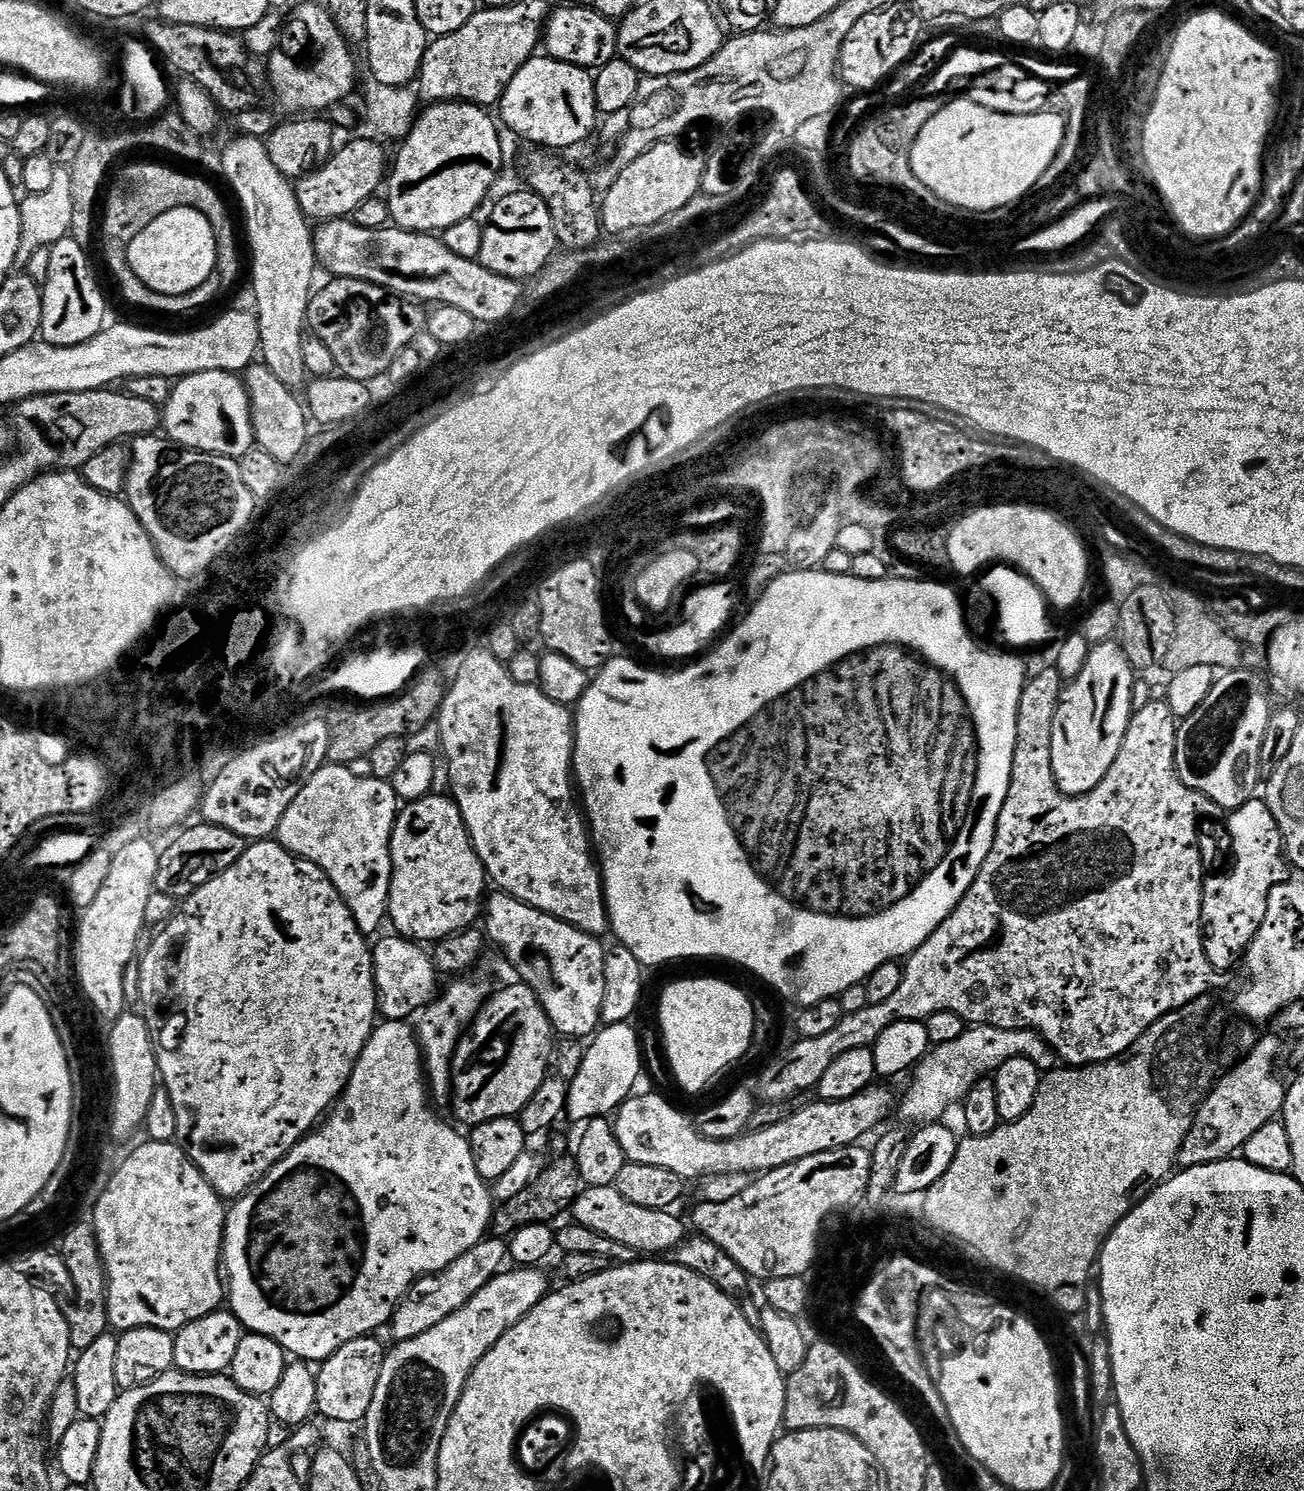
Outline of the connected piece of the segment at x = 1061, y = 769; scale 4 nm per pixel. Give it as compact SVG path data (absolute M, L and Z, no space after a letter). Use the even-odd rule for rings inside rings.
M1105 642L1097 643L1091 649L1081 672L1065 683L1054 714L1054 734L1050 742L1054 778L1062 794L1087 796L1090 790L1094 790L1094 786L1102 782L1102 778L1106 778L1110 766L1114 766L1114 758L1118 758L1118 750L1122 750L1128 723L1132 721L1132 691L1137 677L1128 656L1119 643Z

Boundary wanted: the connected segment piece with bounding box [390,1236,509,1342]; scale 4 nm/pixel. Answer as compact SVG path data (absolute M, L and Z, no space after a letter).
M494 1236L485 1237L470 1250L455 1259L450 1266L440 1272L419 1278L411 1285L407 1294L396 1305L390 1321L395 1341L408 1341L438 1326L443 1319L454 1311L461 1309L478 1292L503 1269L503 1262L508 1258L508 1245L505 1239Z

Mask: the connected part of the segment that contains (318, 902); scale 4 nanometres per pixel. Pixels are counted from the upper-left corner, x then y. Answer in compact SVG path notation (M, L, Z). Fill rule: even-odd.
M272 838L249 843L242 858L238 858L238 862L230 866L230 870L206 882L206 886L202 886L181 904L184 905L181 906L180 913L153 938L144 961L143 956L139 961L140 1004L145 1008L142 1015L153 1034L159 1033L159 1028L164 1032L180 1032L184 1028L184 1033L177 1038L176 1044L168 1044L159 1049L156 1058L158 1076L162 1081L163 1091L168 1092L170 1102L174 1102L174 1111L178 1118L176 1140L180 1147L192 1159L194 1166L198 1166L214 1191L225 1201L231 1202L250 1191L299 1140L313 1131L321 1117L344 1093L350 1074L378 1023L372 948L366 937L360 933L352 911L324 871L314 866L314 862L292 855ZM168 968L172 968L173 974L180 979L180 1004L174 1005L169 1012Z

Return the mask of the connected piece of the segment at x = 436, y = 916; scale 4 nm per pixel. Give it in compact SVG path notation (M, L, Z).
M429 794L420 800L405 803L397 815L396 825L392 831L392 881L390 882L390 894L388 895L388 920L390 924L396 927L393 929L395 929L399 935L417 942L425 942L424 940L429 940L429 942L445 940L447 936L455 936L457 932L464 932L467 928L473 927L473 925L477 923L476 919L478 919L479 916L481 919L482 913L485 911L486 893L490 888L488 872L482 866L482 862L474 850L472 839L466 830L466 822L462 818L462 814L458 810L455 800L448 794L444 794L444 796L436 795L437 794Z

